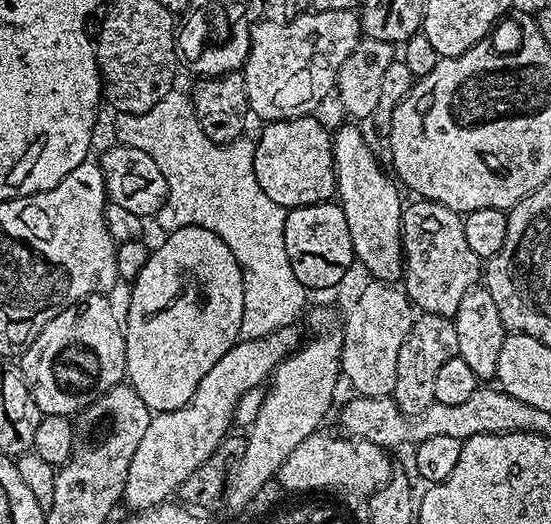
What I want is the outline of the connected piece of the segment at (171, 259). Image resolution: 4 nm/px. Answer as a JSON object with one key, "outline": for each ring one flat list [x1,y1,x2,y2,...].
{"outline":[[183,226,165,238,168,239,157,250,155,247,149,253,146,268,131,283,128,318,126,314,123,323,127,381,153,412,182,408,194,396,198,380,236,345,242,324,244,281,234,252,214,232,197,226]]}

